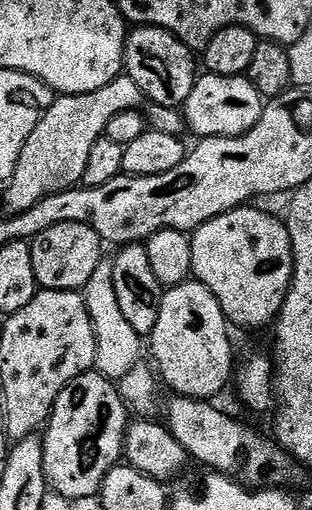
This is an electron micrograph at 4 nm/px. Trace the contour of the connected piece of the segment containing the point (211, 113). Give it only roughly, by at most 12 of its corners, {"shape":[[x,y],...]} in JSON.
{"shape":[[204,73],[182,114],[196,137],[238,137],[265,100],[244,75]]}

